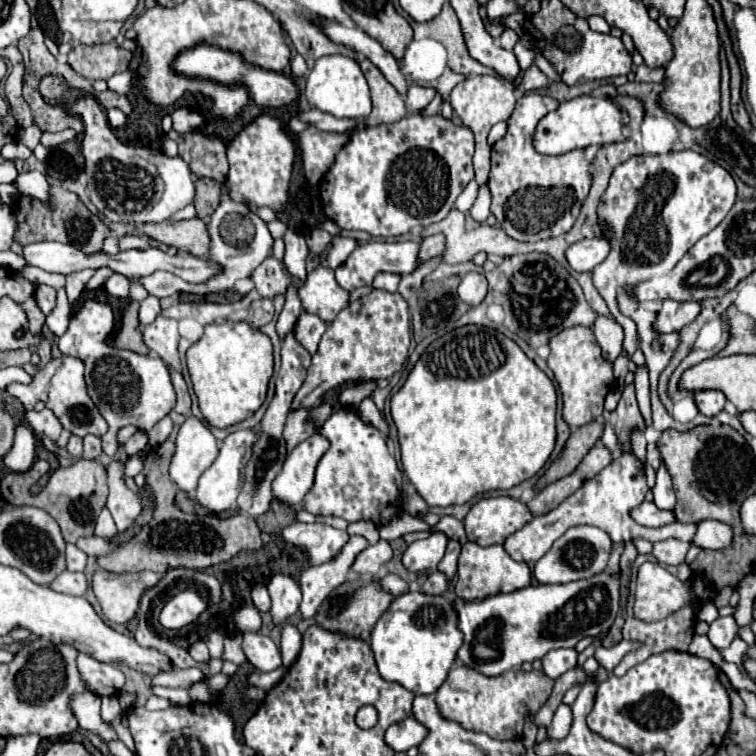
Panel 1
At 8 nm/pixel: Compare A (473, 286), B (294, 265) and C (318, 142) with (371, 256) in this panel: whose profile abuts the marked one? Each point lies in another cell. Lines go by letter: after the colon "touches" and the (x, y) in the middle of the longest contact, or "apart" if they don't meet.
A: apart
B: apart
C: apart

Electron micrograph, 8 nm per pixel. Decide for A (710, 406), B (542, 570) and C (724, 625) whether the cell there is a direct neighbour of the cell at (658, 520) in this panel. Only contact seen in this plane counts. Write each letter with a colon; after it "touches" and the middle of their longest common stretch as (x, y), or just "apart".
A: apart
B: apart
C: apart

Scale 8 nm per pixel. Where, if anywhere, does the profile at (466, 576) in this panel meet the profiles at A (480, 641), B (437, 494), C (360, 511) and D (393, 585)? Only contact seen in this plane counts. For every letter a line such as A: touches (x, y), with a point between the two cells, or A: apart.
A: touches (492, 594)
B: apart
C: apart
D: apart

